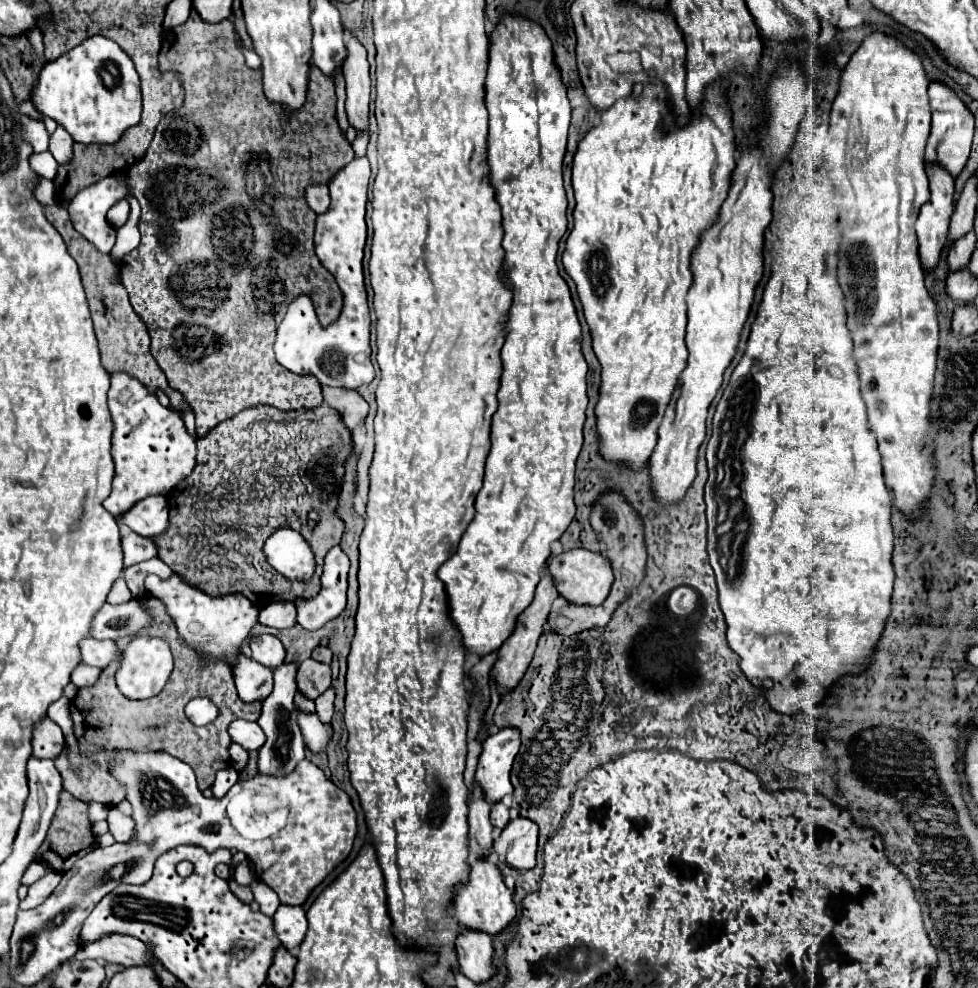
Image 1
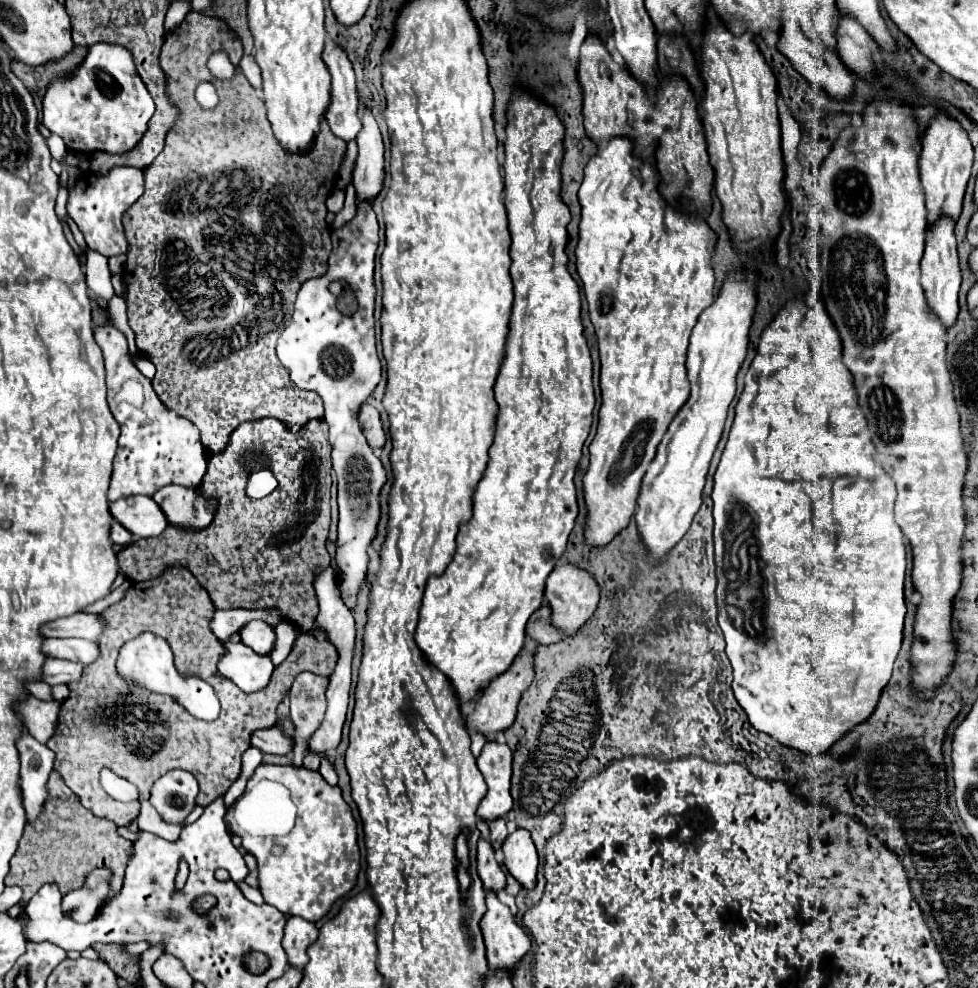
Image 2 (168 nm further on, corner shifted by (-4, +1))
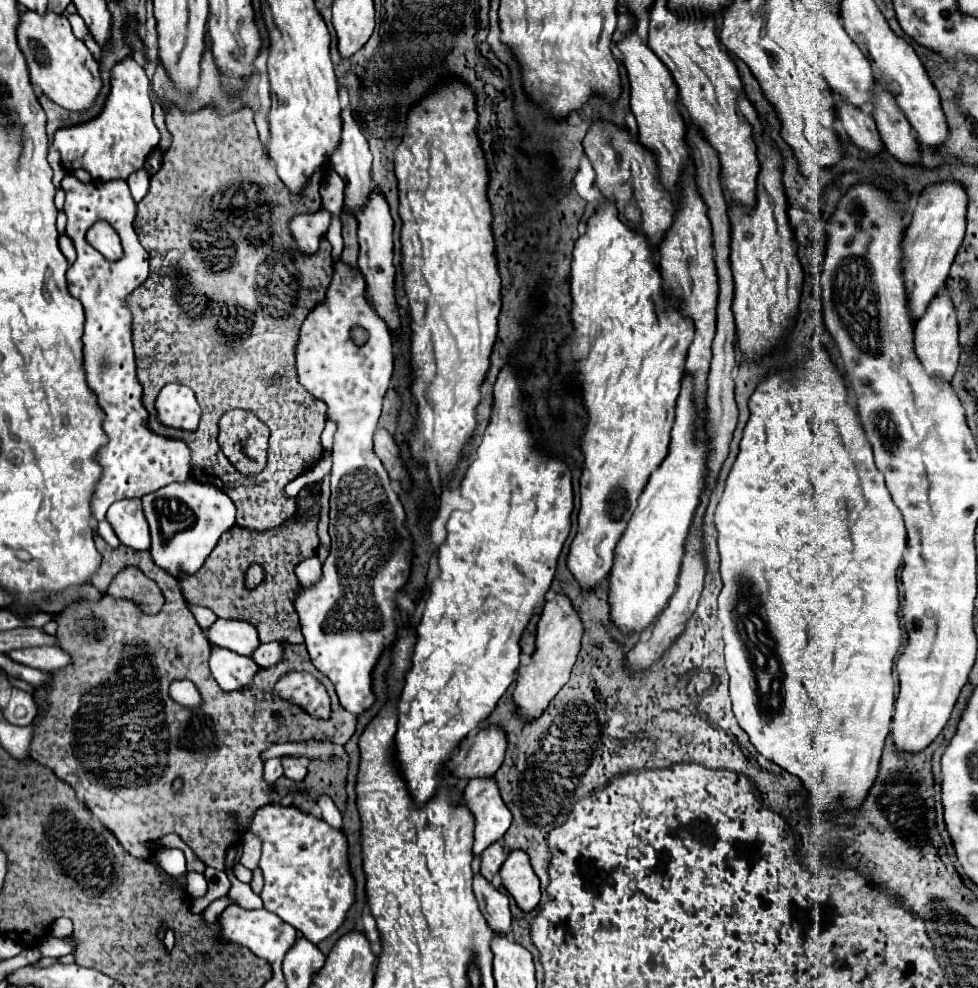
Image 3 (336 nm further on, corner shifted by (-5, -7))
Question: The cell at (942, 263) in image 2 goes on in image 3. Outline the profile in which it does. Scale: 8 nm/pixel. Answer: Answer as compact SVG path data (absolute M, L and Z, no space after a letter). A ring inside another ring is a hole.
M945 288L939 290L939 294L929 304L927 312L923 314L923 318L915 326L915 356L919 358L919 362L923 364L923 368L931 376L937 376L937 378L941 378L945 382L951 382L951 378L955 376L957 362L959 362L957 316L955 316L953 302L951 302L951 298L949 298Z

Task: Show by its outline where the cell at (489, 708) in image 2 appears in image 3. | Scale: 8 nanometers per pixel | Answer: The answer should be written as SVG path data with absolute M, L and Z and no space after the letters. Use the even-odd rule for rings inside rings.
M489 726L479 730L475 736L469 736L459 752L449 762L449 772L455 774L457 780L471 780L471 778L491 778L505 756L507 740L503 730Z

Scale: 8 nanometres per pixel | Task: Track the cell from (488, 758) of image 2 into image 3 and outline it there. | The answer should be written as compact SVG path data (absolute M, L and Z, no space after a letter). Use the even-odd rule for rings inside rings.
M493 778L469 780L463 798L467 798L467 808L475 818L473 856L481 856L487 846L503 838L511 826L511 812L499 798L499 788Z

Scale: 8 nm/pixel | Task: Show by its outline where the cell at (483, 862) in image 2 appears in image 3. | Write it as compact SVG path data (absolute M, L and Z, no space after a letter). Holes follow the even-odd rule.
M481 874L473 880L473 892L479 902L479 910L487 918L493 934L509 934L511 932L511 912L509 912L509 898L501 894L493 884L489 884Z

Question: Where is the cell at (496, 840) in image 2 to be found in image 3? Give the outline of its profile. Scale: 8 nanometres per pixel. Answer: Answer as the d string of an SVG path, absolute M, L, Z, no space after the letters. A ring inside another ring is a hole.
M495 842L491 844L483 854L481 854L481 874L491 882L495 878L495 874L499 872L501 864L505 860L505 848Z

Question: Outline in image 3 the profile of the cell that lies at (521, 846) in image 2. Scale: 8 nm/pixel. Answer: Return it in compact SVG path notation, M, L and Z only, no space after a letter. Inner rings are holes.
M515 850L509 854L501 866L501 882L523 912L531 912L539 904L539 878L533 872L525 852Z

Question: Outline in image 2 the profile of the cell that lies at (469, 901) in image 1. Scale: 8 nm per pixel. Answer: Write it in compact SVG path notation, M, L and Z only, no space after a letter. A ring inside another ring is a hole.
M496 892L486 894L482 936L490 968L512 970L518 964L518 960L530 950L530 938L516 924L510 908L498 900Z

